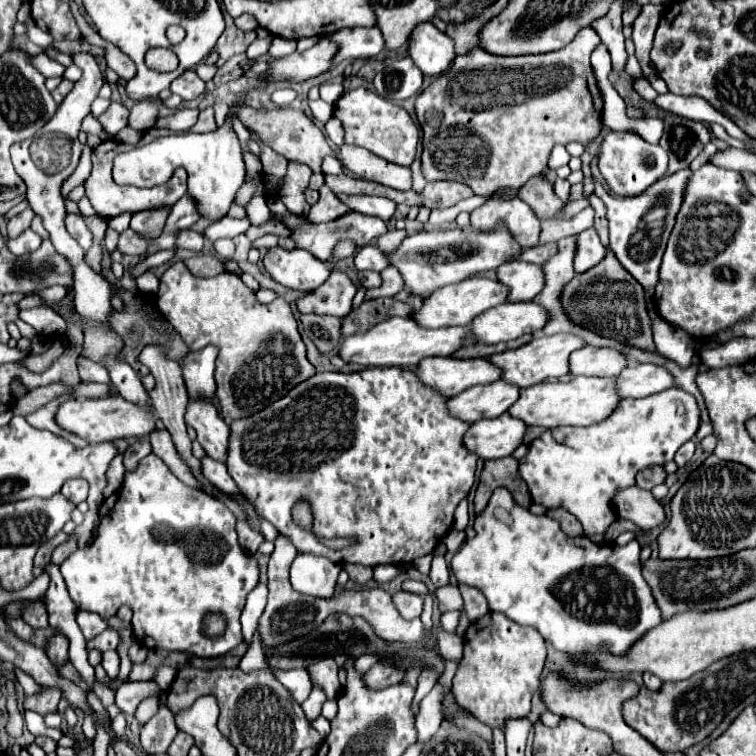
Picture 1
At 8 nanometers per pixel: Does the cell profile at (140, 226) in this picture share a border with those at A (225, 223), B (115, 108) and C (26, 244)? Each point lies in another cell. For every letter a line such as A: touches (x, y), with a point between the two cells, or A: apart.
A: apart
B: apart
C: apart

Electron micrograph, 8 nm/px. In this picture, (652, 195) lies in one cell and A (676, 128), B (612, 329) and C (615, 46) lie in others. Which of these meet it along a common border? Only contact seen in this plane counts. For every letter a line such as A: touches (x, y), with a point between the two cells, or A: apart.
A: touches (675, 172)
B: touches (624, 268)
C: apart

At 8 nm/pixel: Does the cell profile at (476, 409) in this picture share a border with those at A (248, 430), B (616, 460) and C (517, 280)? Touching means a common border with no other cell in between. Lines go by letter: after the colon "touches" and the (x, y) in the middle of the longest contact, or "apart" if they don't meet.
A: touches (454, 416)
B: apart
C: apart

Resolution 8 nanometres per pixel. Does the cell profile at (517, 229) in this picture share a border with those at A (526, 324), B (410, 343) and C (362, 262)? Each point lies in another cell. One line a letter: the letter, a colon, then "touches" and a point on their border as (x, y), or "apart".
A: apart
B: apart
C: apart

